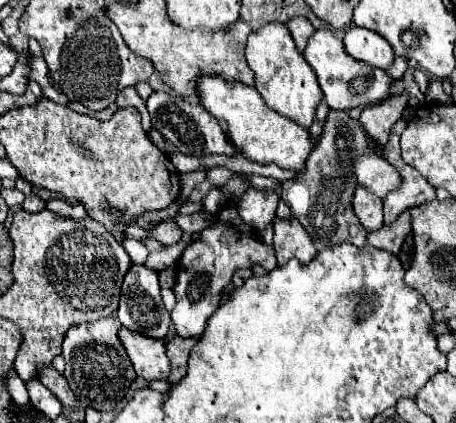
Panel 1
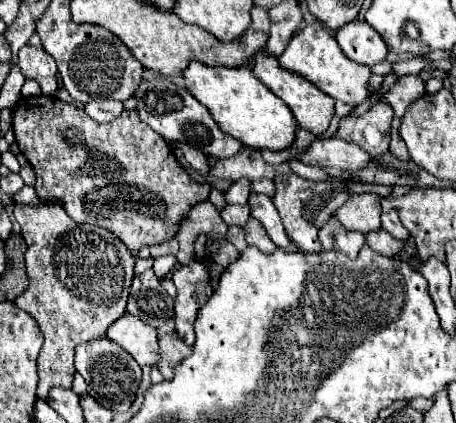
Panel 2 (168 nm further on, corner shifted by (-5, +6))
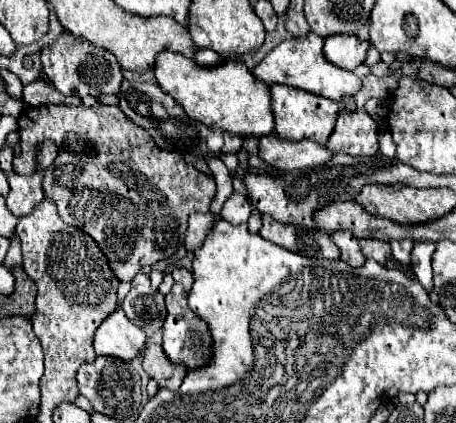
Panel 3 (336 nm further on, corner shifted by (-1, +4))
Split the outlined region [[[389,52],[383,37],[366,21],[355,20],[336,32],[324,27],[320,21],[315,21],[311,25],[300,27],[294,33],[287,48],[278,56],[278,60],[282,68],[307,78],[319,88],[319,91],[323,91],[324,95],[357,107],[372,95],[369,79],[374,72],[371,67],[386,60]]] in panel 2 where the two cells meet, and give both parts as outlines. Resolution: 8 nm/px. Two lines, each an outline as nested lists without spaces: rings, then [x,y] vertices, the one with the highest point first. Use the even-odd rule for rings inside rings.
[[[355,20],[342,26],[335,32],[335,39],[347,58],[364,66],[376,66],[390,52],[383,37],[366,21]]]
[[[320,21],[300,27],[291,37],[287,48],[278,56],[278,60],[282,68],[307,78],[319,91],[323,91],[324,95],[331,96],[335,101],[342,100],[345,104],[357,107],[372,95],[369,79],[374,72],[371,67],[347,58],[335,39],[335,32],[324,27]]]

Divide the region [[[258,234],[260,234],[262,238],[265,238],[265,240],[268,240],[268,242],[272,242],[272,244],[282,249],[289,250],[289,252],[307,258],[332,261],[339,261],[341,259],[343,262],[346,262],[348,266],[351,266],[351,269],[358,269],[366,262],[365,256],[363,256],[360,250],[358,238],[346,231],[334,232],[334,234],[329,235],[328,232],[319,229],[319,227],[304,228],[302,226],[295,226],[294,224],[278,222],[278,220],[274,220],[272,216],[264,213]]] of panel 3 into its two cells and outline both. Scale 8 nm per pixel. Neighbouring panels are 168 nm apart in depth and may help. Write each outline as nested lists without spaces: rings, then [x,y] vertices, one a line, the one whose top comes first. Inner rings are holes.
[[[264,213],[258,234],[268,242],[296,255],[332,261],[339,261],[342,257],[340,248],[333,242],[331,235],[319,227],[304,228],[278,222]]]
[[[346,231],[334,232],[334,234],[330,235],[333,242],[340,248],[340,253],[342,255],[340,259],[346,262],[348,266],[351,266],[351,269],[358,269],[365,264],[366,259],[360,250],[358,238],[356,238],[356,236]]]

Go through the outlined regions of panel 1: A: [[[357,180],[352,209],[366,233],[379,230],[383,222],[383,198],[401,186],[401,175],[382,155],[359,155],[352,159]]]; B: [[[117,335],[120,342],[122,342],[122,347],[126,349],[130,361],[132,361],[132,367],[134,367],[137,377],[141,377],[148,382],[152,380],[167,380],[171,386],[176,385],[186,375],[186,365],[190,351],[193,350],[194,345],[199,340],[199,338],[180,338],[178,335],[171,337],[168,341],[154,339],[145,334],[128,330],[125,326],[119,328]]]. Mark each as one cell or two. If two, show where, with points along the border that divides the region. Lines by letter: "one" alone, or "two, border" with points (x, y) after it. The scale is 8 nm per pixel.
A: two, border (357, 185), (363, 185), (382, 199)
B: two, border (165, 341), (165, 355), (169, 362), (167, 379)

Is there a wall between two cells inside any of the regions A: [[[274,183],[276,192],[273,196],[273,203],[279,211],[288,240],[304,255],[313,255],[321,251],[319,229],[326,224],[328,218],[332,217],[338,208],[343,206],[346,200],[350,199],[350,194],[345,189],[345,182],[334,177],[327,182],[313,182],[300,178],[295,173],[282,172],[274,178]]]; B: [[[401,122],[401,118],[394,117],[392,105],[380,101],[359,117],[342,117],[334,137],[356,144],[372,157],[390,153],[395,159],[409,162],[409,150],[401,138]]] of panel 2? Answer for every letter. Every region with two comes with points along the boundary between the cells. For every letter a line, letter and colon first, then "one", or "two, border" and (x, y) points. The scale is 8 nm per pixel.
A: one
B: two, border (394, 117), (389, 131), (388, 152)

